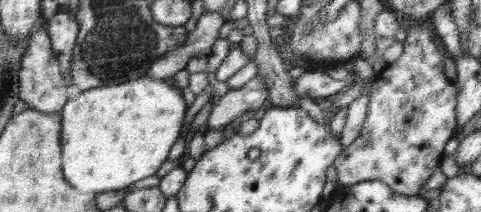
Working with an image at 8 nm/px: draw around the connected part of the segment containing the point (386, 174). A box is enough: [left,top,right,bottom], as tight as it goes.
[332,20,460,196]

